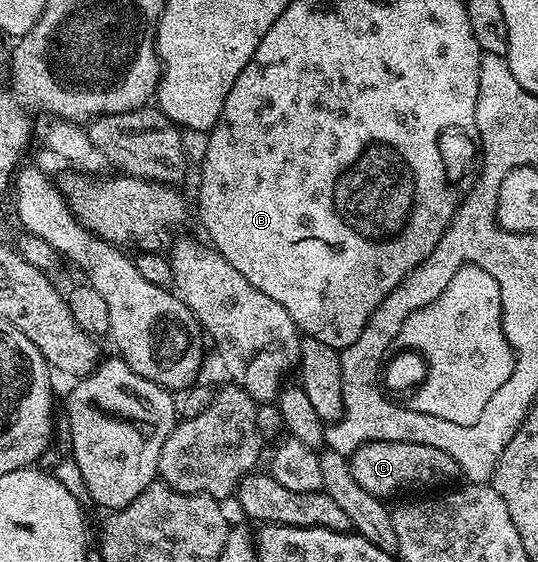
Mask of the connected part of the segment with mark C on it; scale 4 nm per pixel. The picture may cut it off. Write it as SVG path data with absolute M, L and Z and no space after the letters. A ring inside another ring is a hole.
M370 441L365 442L360 449L350 456L352 474L359 481L362 488L367 489L372 495L381 498L400 490L418 490L424 492L449 485L450 481L461 475L459 465L452 456L440 448L431 445L416 444L406 441ZM444 484L443 486L440 486Z

